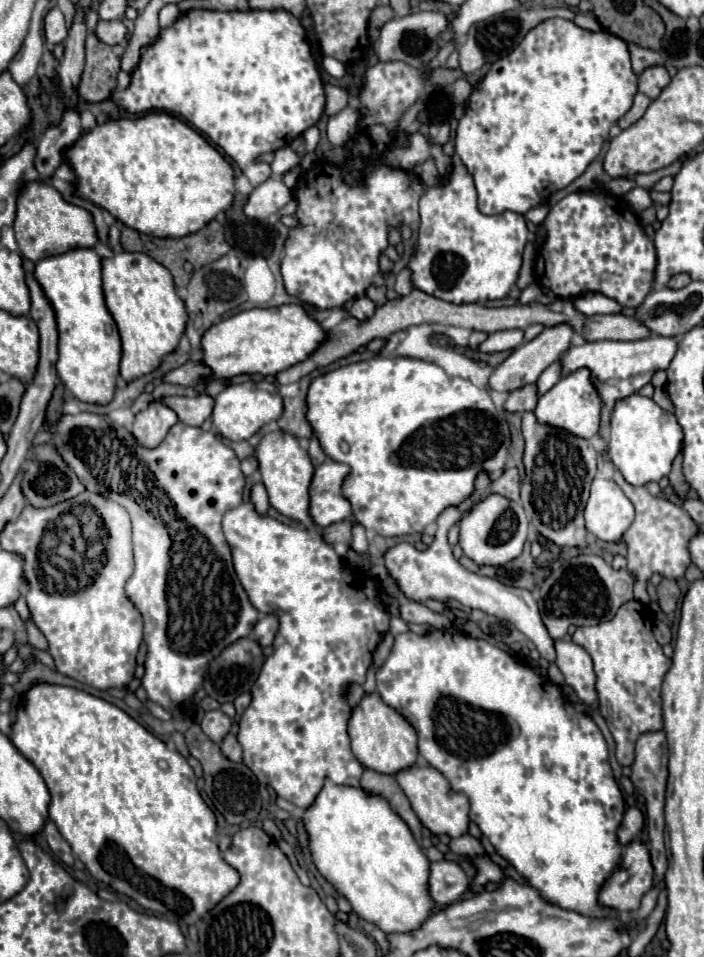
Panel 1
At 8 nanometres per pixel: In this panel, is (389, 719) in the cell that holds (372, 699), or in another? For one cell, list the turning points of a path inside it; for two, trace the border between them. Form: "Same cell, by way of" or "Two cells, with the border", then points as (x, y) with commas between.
Same cell, by way of (380, 711)

